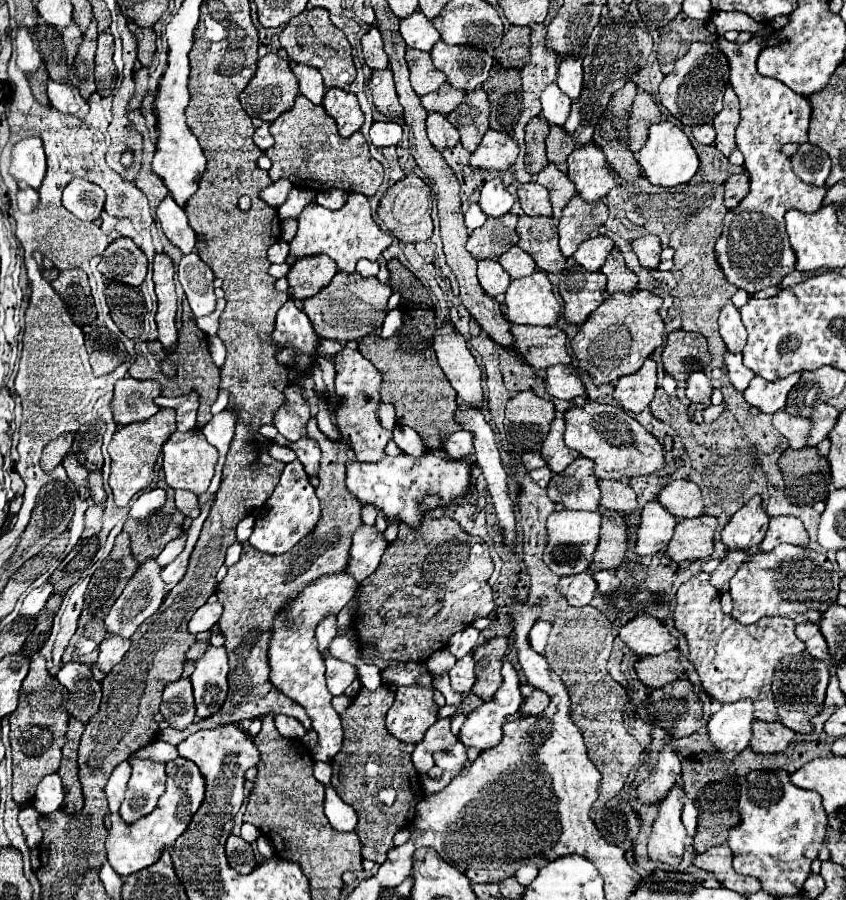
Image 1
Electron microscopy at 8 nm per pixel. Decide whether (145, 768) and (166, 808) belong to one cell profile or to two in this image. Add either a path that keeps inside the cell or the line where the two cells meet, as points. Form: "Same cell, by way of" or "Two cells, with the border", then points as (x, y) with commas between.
Two cells, with the border (119, 812), (123, 821), (131, 824), (142, 819), (155, 809), (166, 789), (166, 764)

